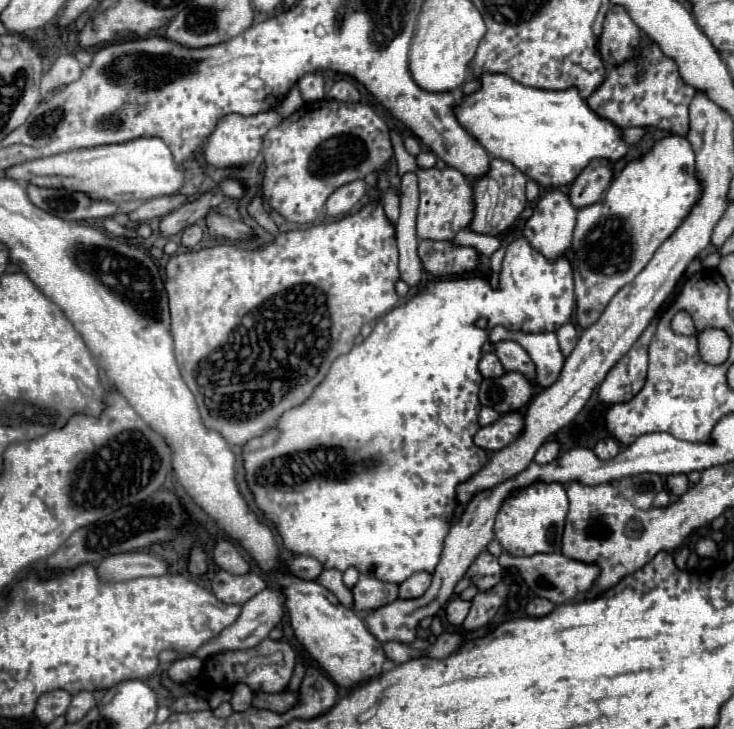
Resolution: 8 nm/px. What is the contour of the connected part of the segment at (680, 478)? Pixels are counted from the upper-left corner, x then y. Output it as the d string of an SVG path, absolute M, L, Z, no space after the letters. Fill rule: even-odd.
M685 474L670 475L665 480L665 486L673 495L683 495L689 488L689 480Z

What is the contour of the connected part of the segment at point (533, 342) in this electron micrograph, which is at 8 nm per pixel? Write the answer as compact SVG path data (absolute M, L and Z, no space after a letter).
M511 333L511 339L517 341L533 359L537 367L537 385L550 387L558 378L565 357L559 349L555 333Z

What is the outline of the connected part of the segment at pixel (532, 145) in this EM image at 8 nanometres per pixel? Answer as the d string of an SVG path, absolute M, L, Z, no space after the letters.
M483 75L481 81L481 89L457 105L459 123L487 149L489 155L513 163L521 173L543 187L567 187L593 159L615 163L629 151L629 145L623 141L623 129L599 117L575 87L565 91L533 89L509 79L507 75Z

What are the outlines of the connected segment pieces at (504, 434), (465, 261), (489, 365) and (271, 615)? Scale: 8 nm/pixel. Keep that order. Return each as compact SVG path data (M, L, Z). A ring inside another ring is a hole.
M519 411L504 414L499 421L483 426L476 433L474 443L486 451L499 451L513 443L523 433L524 416Z
M419 241L419 257L433 277L455 277L477 267L473 247L457 247L449 241Z
M485 353L483 359L479 361L479 371L483 377L501 377L505 373L501 361L497 359L495 353Z
M269 587L263 589L261 593L257 593L253 599L249 599L243 607L241 607L241 615L237 617L237 621L233 625L229 625L227 629L223 629L217 637L213 637L211 641L203 643L197 649L197 657L199 659L207 659L215 653L225 653L225 651L239 651L239 649L251 649L255 645L259 645L263 639L267 639L269 631L279 623L281 615L283 615L283 605L285 605L285 597L281 595L281 591L277 587Z

